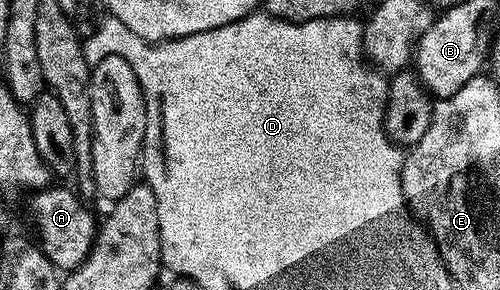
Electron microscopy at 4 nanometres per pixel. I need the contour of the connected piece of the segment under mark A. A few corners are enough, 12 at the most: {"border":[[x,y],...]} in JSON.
{"border":[[72,187],[32,193],[36,239],[68,274],[89,256],[99,220]]}

